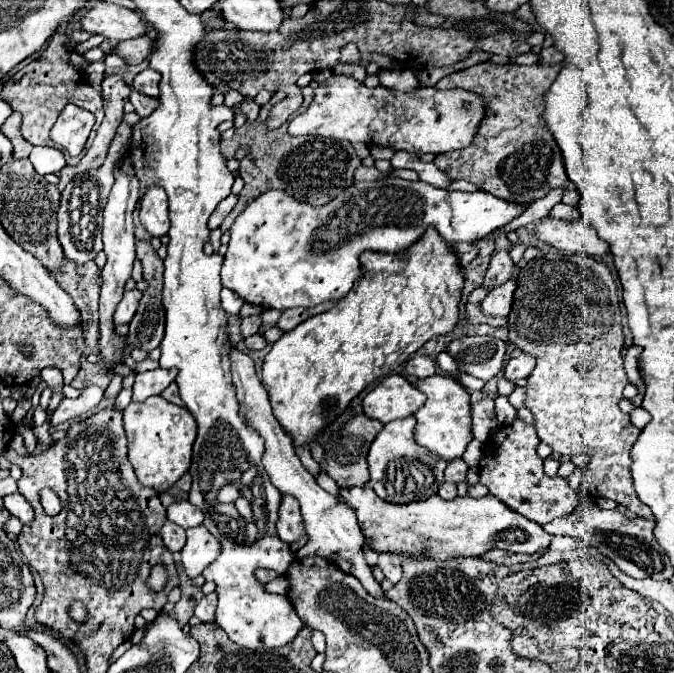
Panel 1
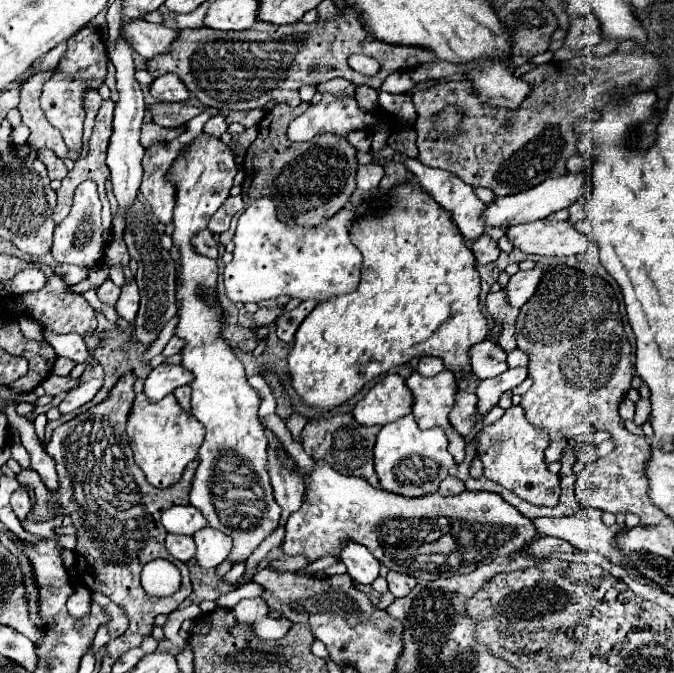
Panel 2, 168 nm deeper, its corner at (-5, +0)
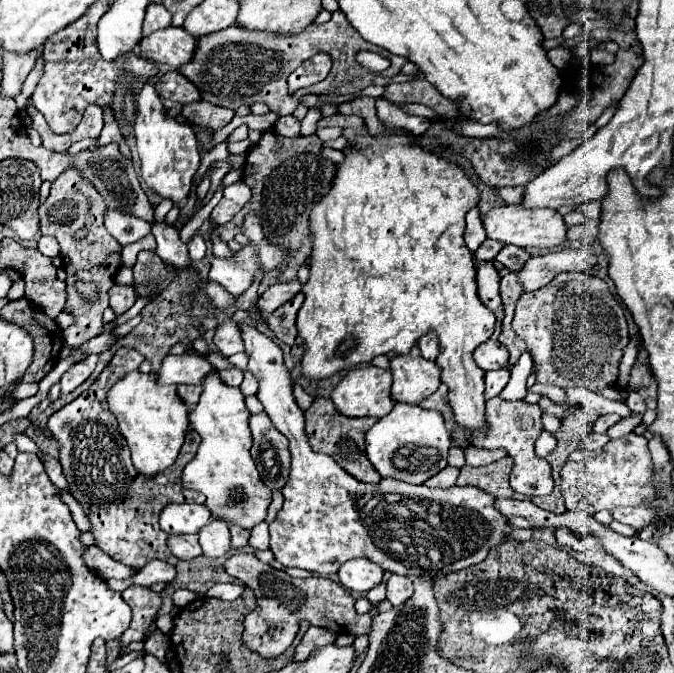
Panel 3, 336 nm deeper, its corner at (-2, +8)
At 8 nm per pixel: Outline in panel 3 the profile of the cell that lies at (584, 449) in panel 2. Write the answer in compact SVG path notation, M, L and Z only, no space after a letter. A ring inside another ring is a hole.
M591 432L585 438L583 438L581 448L579 449L594 451L602 448L609 440L610 439L606 434Z

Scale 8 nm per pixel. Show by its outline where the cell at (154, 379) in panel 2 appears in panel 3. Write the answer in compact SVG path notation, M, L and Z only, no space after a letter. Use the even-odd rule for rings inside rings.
M183 354L183 356L167 356L159 370L159 384L201 384L205 374L211 374L215 368L197 354Z

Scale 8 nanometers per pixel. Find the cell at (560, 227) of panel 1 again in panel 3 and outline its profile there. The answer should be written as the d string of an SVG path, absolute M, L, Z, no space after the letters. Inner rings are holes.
M519 204L515 206L495 206L491 208L485 216L483 216L483 226L485 226L485 234L491 240L499 240L503 244L515 244L521 248L553 248L565 242L565 234L567 234L567 226L561 218L561 214L557 214L555 210L549 208L541 208L541 210L527 210Z

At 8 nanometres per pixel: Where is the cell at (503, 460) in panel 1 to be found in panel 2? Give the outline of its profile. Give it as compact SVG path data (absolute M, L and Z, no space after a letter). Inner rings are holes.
M512 406L492 426L484 428L478 440L478 454L484 464L484 476L534 506L556 506L560 502L560 476L548 470L544 450L550 444L544 430L532 426L520 406Z

